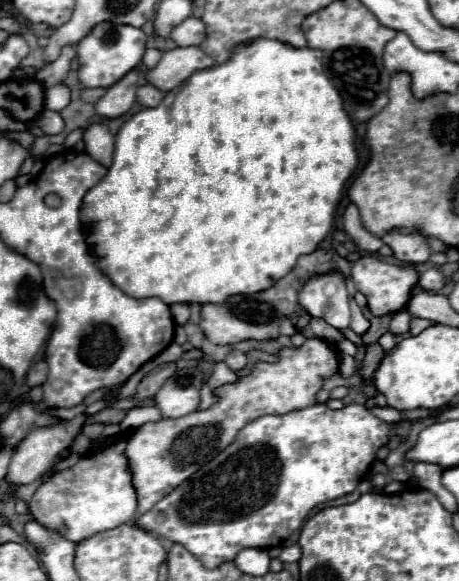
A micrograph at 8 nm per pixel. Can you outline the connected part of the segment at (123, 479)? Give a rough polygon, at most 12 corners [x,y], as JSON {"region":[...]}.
{"region":[[123,451],[43,481],[35,521],[75,543],[137,517]]}

